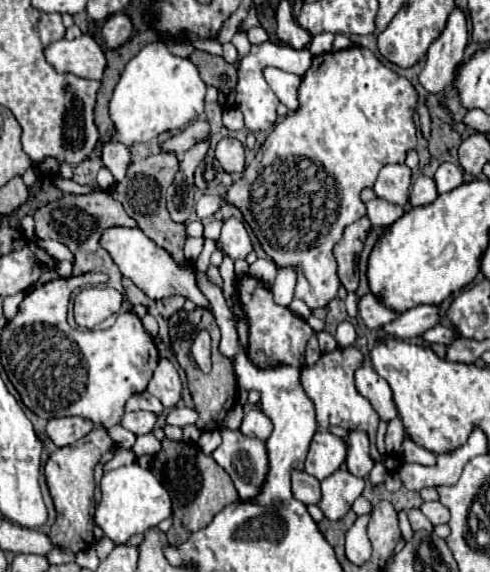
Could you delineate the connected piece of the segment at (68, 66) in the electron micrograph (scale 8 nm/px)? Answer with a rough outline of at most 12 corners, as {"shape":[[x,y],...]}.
{"shape":[[90,34],[54,42],[58,72],[102,80],[104,50]]}

